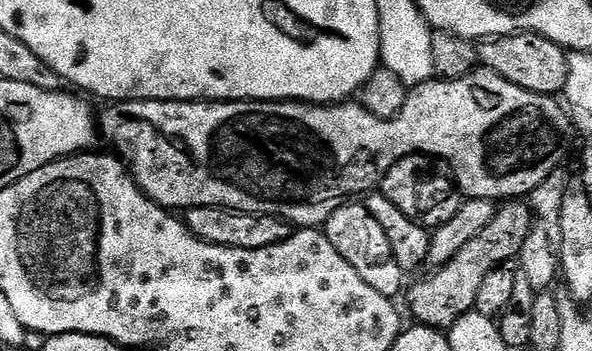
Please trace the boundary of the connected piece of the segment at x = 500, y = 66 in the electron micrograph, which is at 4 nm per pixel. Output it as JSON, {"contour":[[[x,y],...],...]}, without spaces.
{"contour":[[[515,33],[481,40],[478,45],[478,61],[487,72],[496,73],[531,93],[551,97],[563,94],[566,87],[568,53],[558,43],[537,33]]]}

